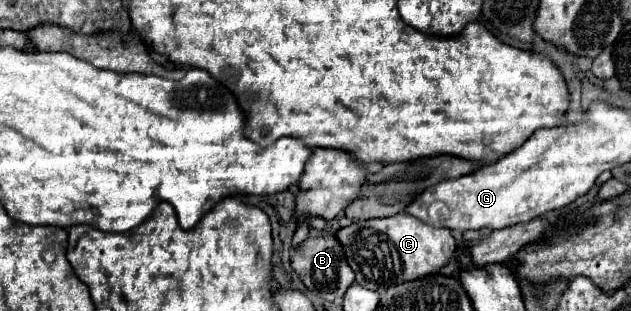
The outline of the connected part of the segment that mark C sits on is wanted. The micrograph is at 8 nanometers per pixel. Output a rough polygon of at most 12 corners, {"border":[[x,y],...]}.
{"border":[[410,213],[354,221],[336,235],[372,291],[438,273],[450,229]]}

